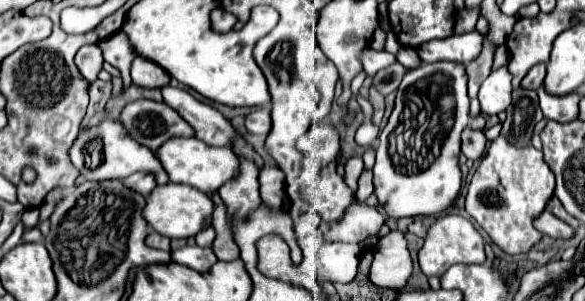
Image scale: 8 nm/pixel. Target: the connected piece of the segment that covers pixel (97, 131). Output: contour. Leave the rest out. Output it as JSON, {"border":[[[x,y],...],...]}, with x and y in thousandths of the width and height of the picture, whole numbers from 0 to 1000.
{"border":[[[178,392],[171,412],[164,412],[150,432],[140,432],[137,452],[123,478],[120,532],[147,598],[215,591],[229,571],[260,571],[260,578],[267,578],[270,618],[287,611],[287,585],[277,565],[270,525],[253,492],[246,492],[232,465],[226,465],[222,445],[209,425],[209,412],[202,399],[191,399],[191,392]]]}

